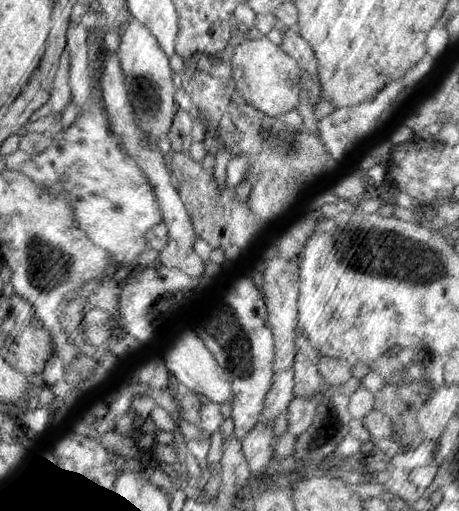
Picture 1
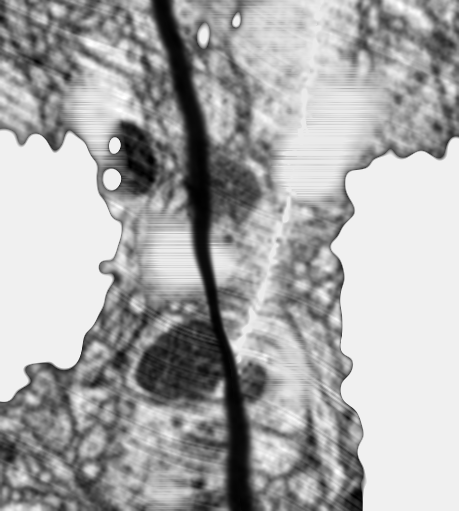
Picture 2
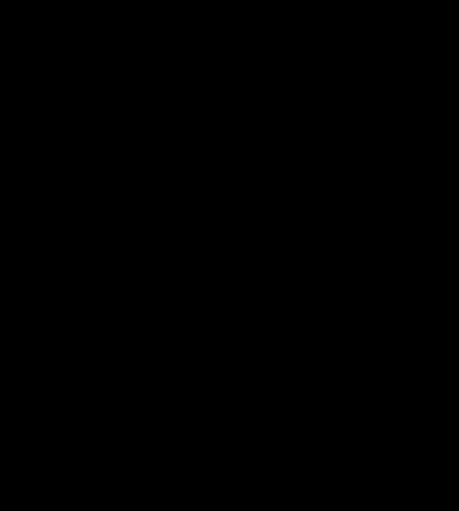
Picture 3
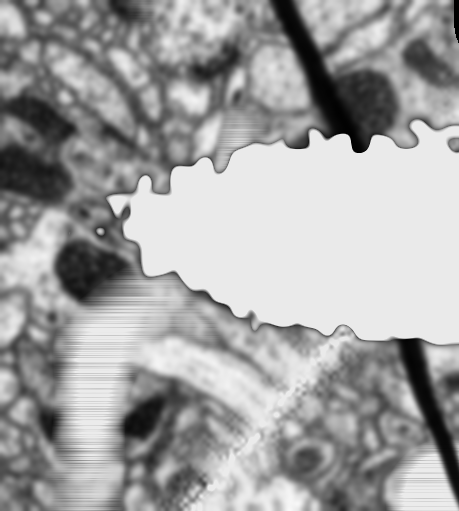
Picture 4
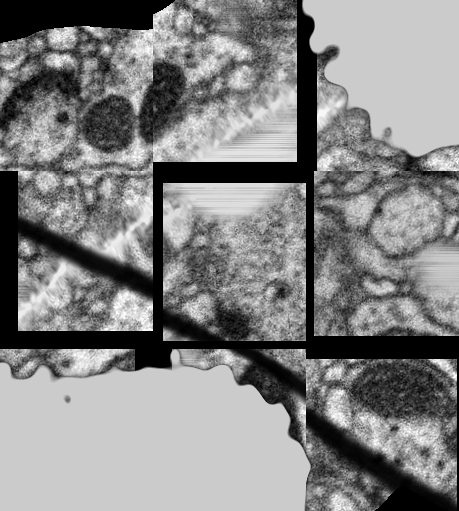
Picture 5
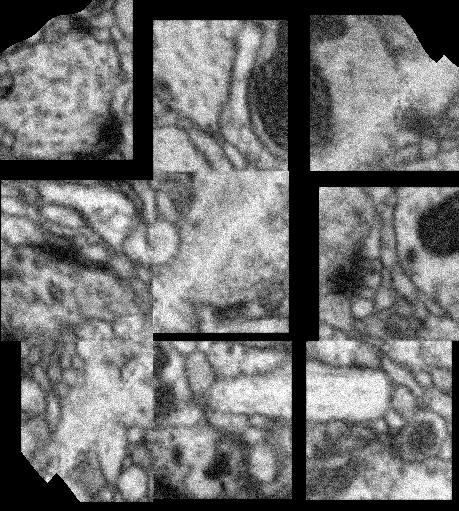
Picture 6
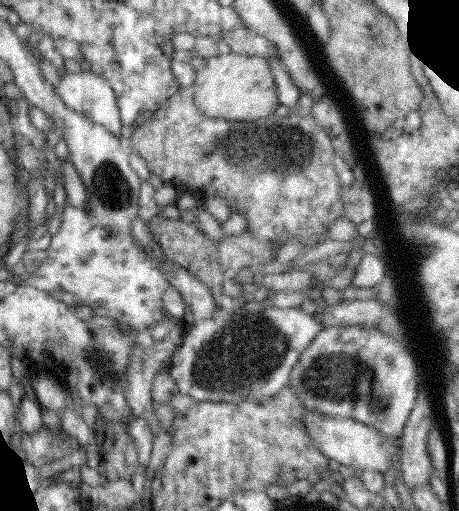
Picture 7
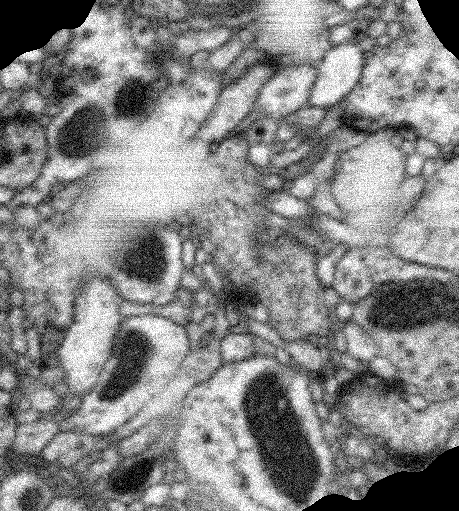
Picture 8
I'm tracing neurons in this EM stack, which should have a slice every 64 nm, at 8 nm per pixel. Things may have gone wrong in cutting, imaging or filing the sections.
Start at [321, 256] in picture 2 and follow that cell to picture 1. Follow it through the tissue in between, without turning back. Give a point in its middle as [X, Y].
[293, 241]

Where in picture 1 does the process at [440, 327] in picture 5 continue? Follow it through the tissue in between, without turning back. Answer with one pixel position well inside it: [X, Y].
[347, 132]

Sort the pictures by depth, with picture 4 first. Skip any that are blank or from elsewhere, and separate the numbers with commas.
4, 6, 5, 8, 1, 7, 2

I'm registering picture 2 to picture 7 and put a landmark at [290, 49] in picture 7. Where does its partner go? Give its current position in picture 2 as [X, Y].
[264, 95]

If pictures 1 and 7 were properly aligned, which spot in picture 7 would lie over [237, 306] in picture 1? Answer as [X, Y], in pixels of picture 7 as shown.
[357, 350]

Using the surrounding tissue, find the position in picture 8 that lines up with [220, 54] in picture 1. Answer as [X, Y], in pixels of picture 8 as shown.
[354, 133]

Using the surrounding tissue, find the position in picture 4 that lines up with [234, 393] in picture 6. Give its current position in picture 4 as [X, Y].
[181, 361]

